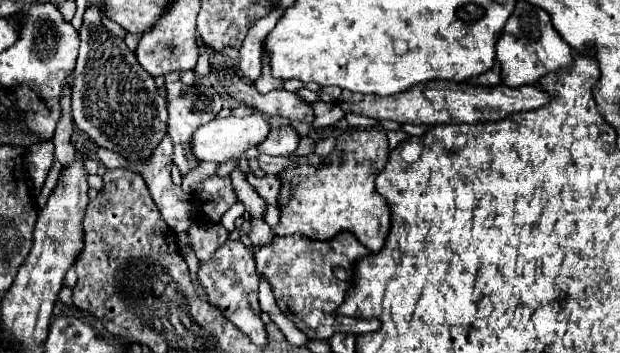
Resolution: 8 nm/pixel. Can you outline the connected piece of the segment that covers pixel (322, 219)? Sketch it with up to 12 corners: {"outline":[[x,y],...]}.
{"outline":[[348,129],[278,173],[274,235],[350,231],[380,251],[390,207],[370,165],[384,129]]}

